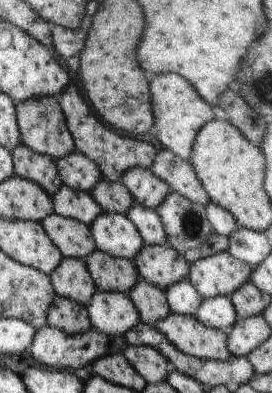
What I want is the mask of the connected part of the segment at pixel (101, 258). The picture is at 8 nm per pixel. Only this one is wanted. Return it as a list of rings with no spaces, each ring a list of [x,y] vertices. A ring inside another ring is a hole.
[[[98,249],[84,259],[93,282],[101,292],[128,293],[140,279],[131,260],[112,257]]]

